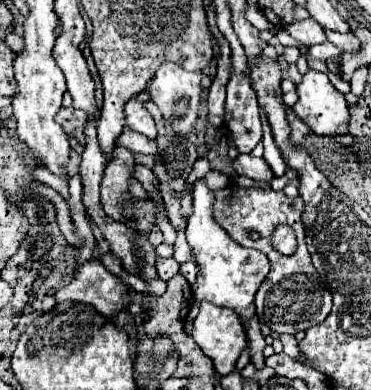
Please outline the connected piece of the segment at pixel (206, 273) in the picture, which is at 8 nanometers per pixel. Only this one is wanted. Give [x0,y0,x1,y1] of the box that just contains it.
[186,179,268,369]

